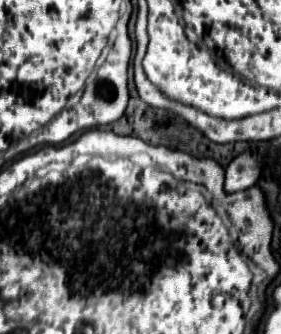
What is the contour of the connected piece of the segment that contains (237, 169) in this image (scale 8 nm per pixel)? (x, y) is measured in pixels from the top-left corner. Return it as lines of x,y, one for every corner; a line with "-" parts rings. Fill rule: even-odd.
240,154
226,168
224,190
228,194
248,190
250,186
256,184
258,176
260,176
260,160
254,154

